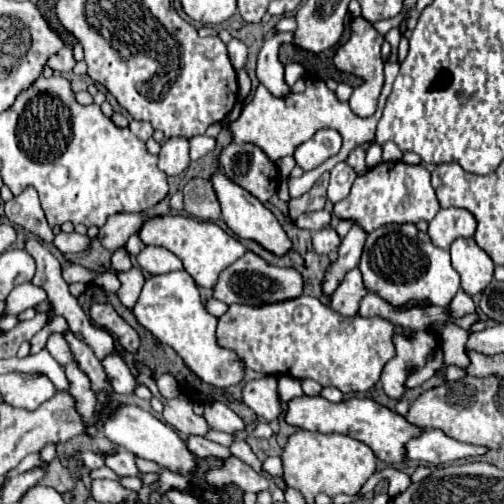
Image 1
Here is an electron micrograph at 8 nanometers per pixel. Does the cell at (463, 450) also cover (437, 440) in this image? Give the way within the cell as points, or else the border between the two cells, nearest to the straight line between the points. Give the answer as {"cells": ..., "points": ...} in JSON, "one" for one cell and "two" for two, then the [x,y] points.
{"cells":"one","points":[[450,449]]}

